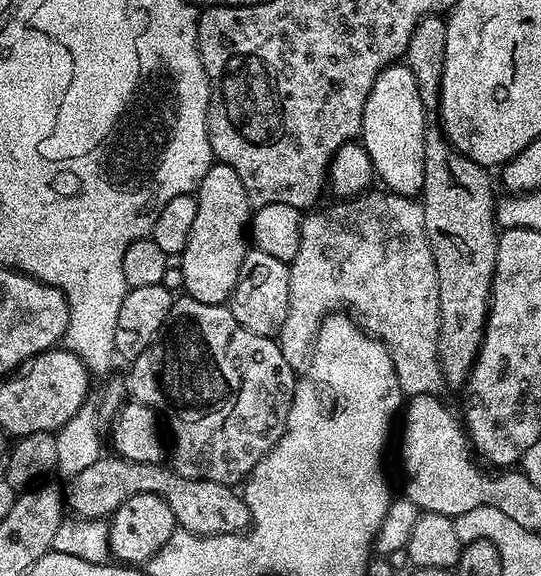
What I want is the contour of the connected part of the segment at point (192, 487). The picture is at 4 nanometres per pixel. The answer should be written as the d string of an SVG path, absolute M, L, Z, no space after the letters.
M119 456L111 457L94 459L89 466L82 467L77 472L76 479L69 486L66 486L66 506L77 519L104 520L122 504L126 504L126 500L130 500L130 496L153 494L166 500L166 504L170 504L170 512L174 512L177 527L182 530L189 530L191 534L239 534L248 529L250 525L248 509L243 497L233 487L223 486L210 480L187 478L178 473L177 470L173 470L168 464L158 462L146 464L145 462L126 460Z

